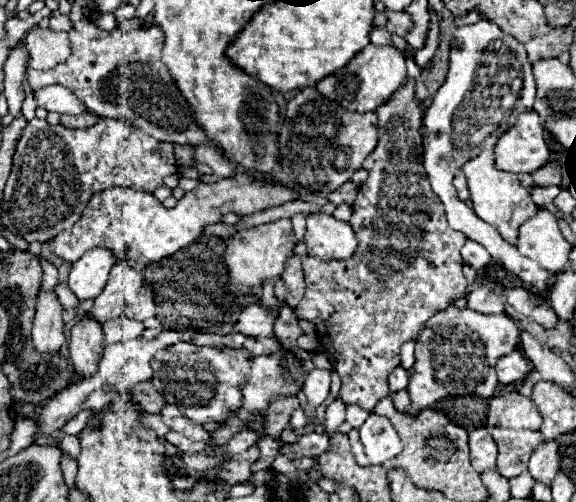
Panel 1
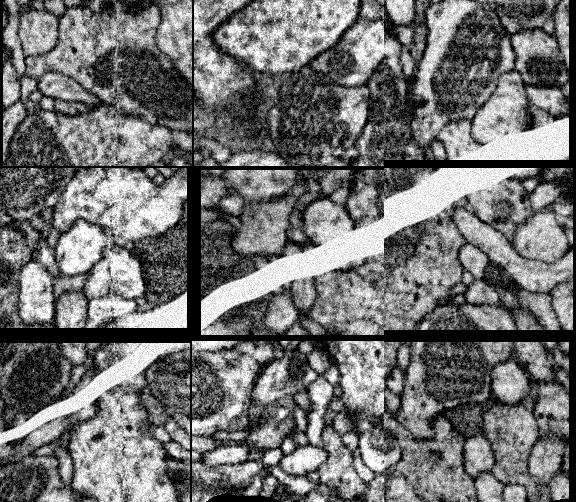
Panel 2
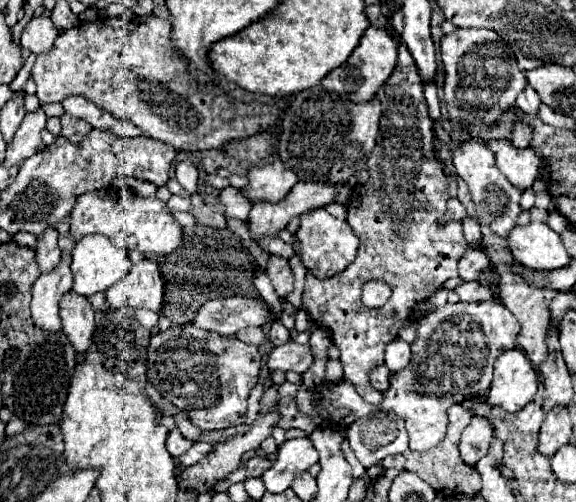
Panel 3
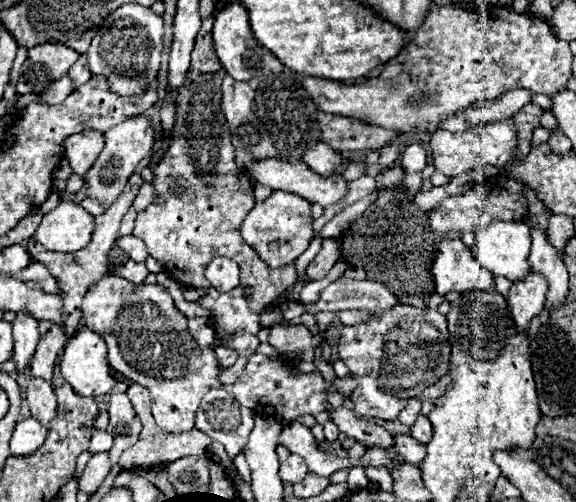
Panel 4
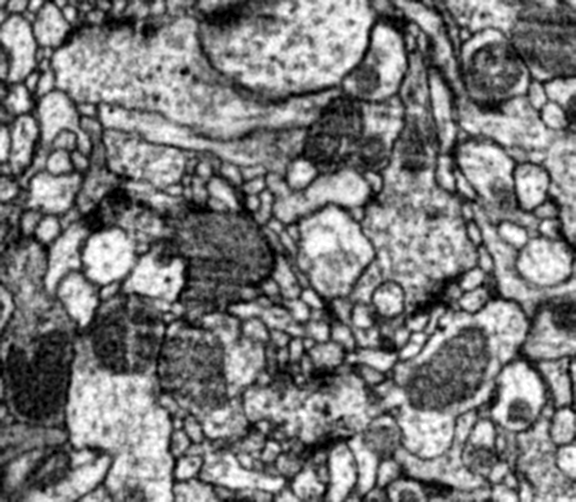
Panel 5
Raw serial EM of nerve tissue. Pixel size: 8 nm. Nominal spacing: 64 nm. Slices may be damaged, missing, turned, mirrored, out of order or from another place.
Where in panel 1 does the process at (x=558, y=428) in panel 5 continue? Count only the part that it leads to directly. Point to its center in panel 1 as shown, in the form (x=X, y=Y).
(x=543, y=466)

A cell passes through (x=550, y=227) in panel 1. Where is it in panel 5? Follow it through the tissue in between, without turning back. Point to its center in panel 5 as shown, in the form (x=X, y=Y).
(x=545, y=261)

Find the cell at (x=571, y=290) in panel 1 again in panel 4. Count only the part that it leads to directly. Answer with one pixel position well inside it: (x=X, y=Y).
(x=24, y=327)

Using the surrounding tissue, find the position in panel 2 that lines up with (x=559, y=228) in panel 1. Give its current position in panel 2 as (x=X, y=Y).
(x=559, y=227)

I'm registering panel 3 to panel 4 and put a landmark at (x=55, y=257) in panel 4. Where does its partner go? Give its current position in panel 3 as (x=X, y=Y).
(x=546, y=278)

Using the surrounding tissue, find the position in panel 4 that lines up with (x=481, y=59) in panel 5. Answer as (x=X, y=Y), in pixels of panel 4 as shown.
(x=140, y=30)

